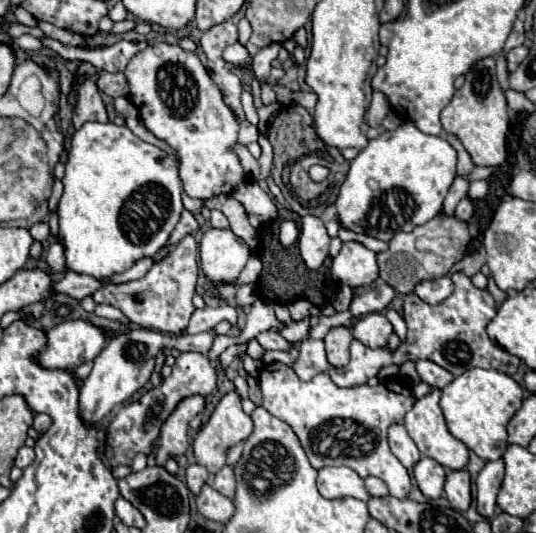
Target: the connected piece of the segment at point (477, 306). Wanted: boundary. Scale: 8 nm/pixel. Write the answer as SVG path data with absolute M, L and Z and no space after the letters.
M461 272L453 274L453 282L457 284L457 290L447 300L435 306L425 304L419 296L415 296L415 292L405 296L403 320L407 322L407 338L397 346L397 350L391 350L391 348L369 350L359 340L353 340L350 345L349 364L343 368L331 368L331 364L327 364L327 358L325 358L324 342L309 338L301 344L301 356L293 364L293 370L301 380L305 380L305 376L327 372L337 386L357 386L377 376L379 370L385 366L391 366L391 364L401 366L407 360L415 362L425 358L449 370L453 376L459 376L471 368L495 368L499 372L513 376L517 372L519 358L511 356L507 350L503 350L487 336L487 324L495 318L495 312L497 312L497 304L493 296L487 290L475 288L471 278L467 278Z

